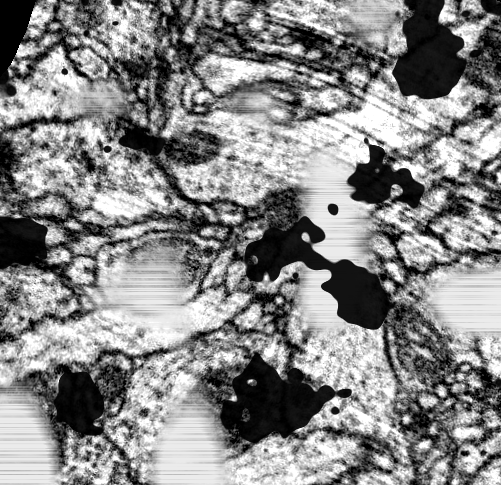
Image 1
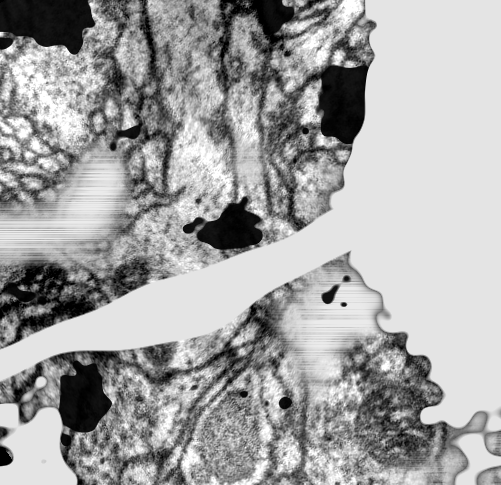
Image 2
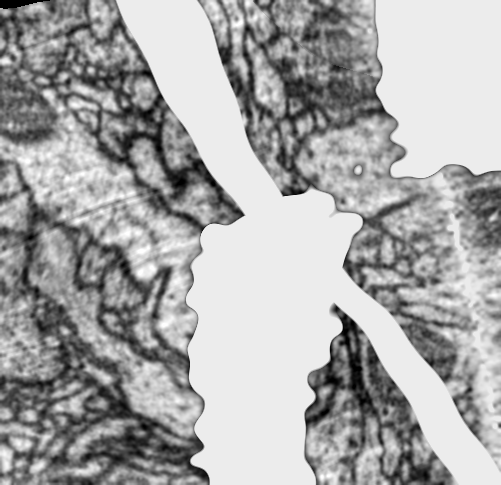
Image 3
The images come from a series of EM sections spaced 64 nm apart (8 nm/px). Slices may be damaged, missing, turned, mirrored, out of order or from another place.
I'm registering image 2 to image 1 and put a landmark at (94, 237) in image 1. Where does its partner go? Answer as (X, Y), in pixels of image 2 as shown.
(175, 474)

